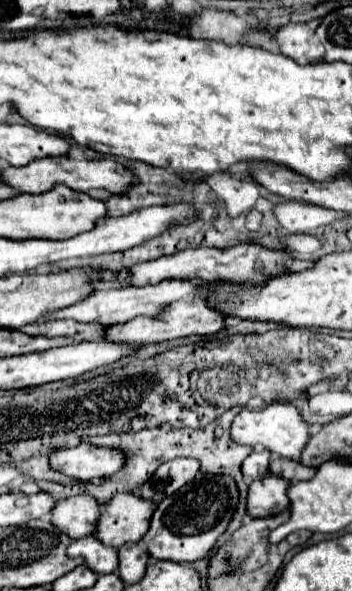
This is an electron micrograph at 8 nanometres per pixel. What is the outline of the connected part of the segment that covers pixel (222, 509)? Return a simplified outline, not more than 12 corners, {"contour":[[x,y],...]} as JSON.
{"contour":[[228,474],[166,496],[142,544],[158,560],[210,556],[238,508]]}

